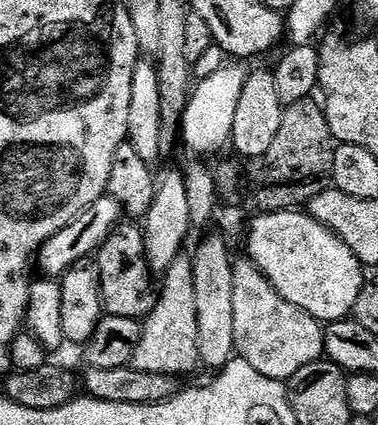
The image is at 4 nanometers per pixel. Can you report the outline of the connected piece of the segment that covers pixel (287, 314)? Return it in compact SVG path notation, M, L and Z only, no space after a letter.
M241 256L233 263L235 280L235 351L255 372L285 382L299 368L322 361L325 351L325 330L322 323L303 308L291 304L266 280L258 266Z

